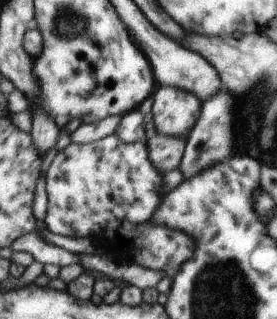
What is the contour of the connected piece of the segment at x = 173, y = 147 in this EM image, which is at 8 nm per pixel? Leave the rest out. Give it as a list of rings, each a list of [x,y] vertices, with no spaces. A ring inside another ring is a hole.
[[[161,133],[147,139],[149,160],[161,173],[179,168],[185,154],[185,138],[170,137]]]

